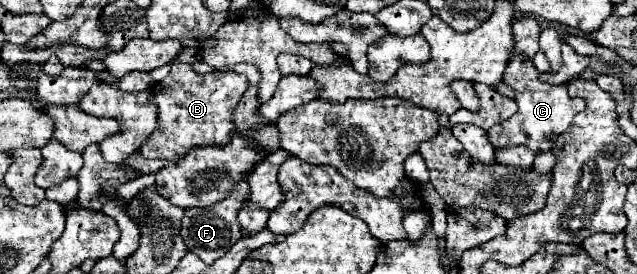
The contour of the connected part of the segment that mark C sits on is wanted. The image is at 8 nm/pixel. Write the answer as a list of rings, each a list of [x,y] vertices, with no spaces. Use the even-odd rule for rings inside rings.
[[[512,57],[502,81],[510,85],[516,91],[516,105],[518,111],[506,119],[504,123],[498,123],[488,131],[488,137],[494,147],[504,147],[504,145],[528,145],[534,153],[544,153],[550,151],[552,145],[556,143],[558,135],[568,129],[572,123],[572,117],[580,111],[584,111],[586,103],[580,97],[570,97],[568,95],[568,85],[550,85],[540,81],[532,61],[522,59],[522,57]],[[552,141],[552,145],[550,145]]]

